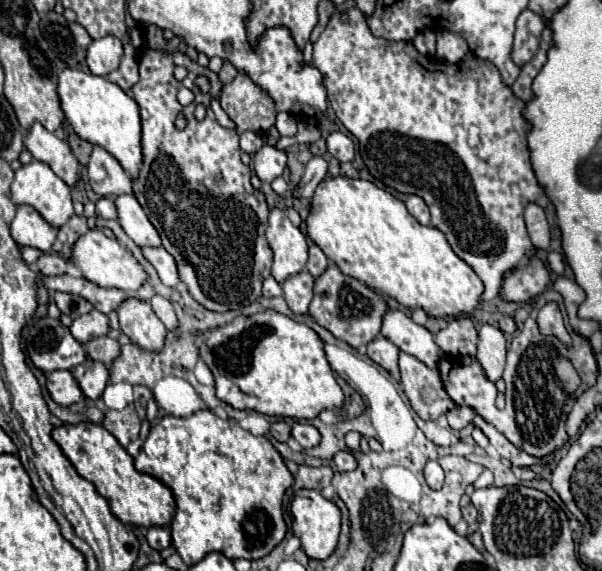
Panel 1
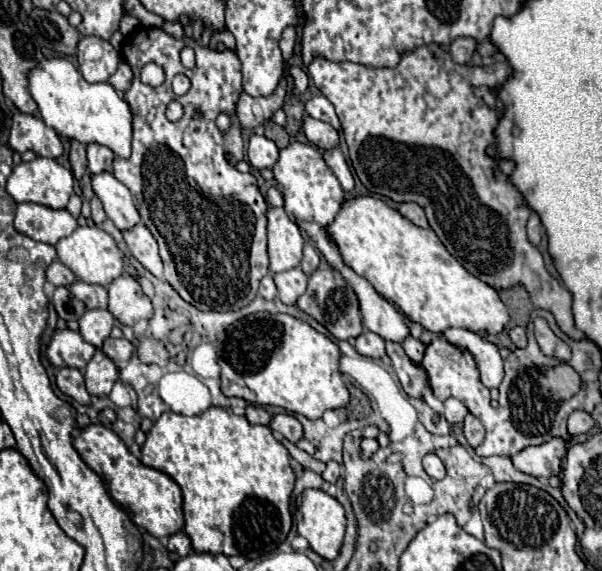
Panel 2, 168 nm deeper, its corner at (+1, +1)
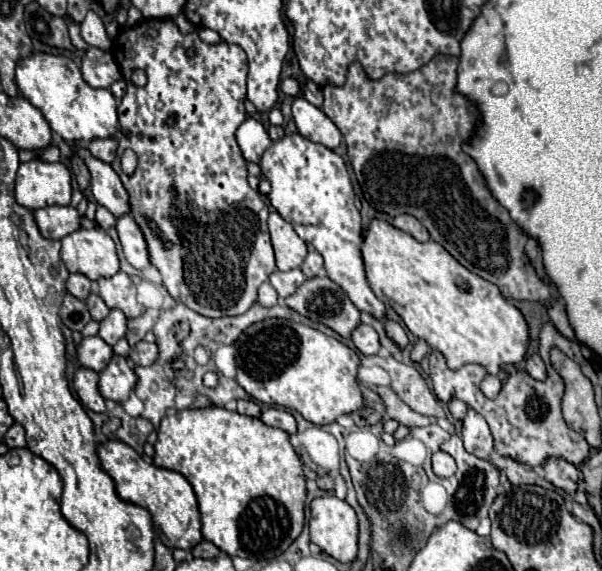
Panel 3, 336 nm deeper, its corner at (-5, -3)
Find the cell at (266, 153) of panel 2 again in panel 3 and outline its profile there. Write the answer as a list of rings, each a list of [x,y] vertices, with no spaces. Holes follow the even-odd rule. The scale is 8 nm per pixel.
[[[247,118],[239,128],[237,128],[237,144],[243,152],[243,158],[247,162],[261,162],[261,156],[265,152],[265,148],[269,148],[271,140],[267,136],[267,130],[263,128],[263,124],[255,118]]]

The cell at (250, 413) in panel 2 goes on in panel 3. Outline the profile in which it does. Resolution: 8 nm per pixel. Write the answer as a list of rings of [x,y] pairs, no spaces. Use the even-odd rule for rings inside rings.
[[[237,400],[237,412],[239,412],[239,414],[245,414],[245,416],[259,418],[259,414],[261,414],[261,406],[255,404],[253,400]]]

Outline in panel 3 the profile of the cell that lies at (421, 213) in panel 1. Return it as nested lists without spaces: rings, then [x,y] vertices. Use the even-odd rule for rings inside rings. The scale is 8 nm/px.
[[[401,214],[401,216],[393,218],[391,224],[393,224],[395,228],[399,228],[399,230],[411,234],[411,236],[413,236],[415,240],[419,240],[419,242],[427,242],[427,240],[431,240],[431,238],[429,238],[429,232],[421,226],[421,222],[419,222],[417,218],[409,216],[409,214]]]

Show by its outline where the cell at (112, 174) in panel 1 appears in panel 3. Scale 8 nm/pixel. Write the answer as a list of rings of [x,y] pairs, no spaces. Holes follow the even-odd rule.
[[[97,138],[97,140],[91,140],[89,146],[91,154],[103,162],[113,162],[115,160],[115,150],[117,150],[117,138]]]

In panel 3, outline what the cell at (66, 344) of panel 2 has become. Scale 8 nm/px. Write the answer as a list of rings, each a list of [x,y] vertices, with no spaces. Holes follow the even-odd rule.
[[[99,336],[83,338],[83,342],[77,348],[77,360],[81,362],[81,366],[91,368],[95,372],[101,372],[105,364],[109,364],[111,356],[113,356],[113,348],[105,344],[105,340],[101,340]]]

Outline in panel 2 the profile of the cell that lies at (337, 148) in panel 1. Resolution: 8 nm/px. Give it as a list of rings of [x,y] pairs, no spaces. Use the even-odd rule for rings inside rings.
[[[311,116],[303,118],[303,132],[311,144],[315,144],[319,150],[331,150],[339,146],[339,132],[321,120],[315,120]]]

